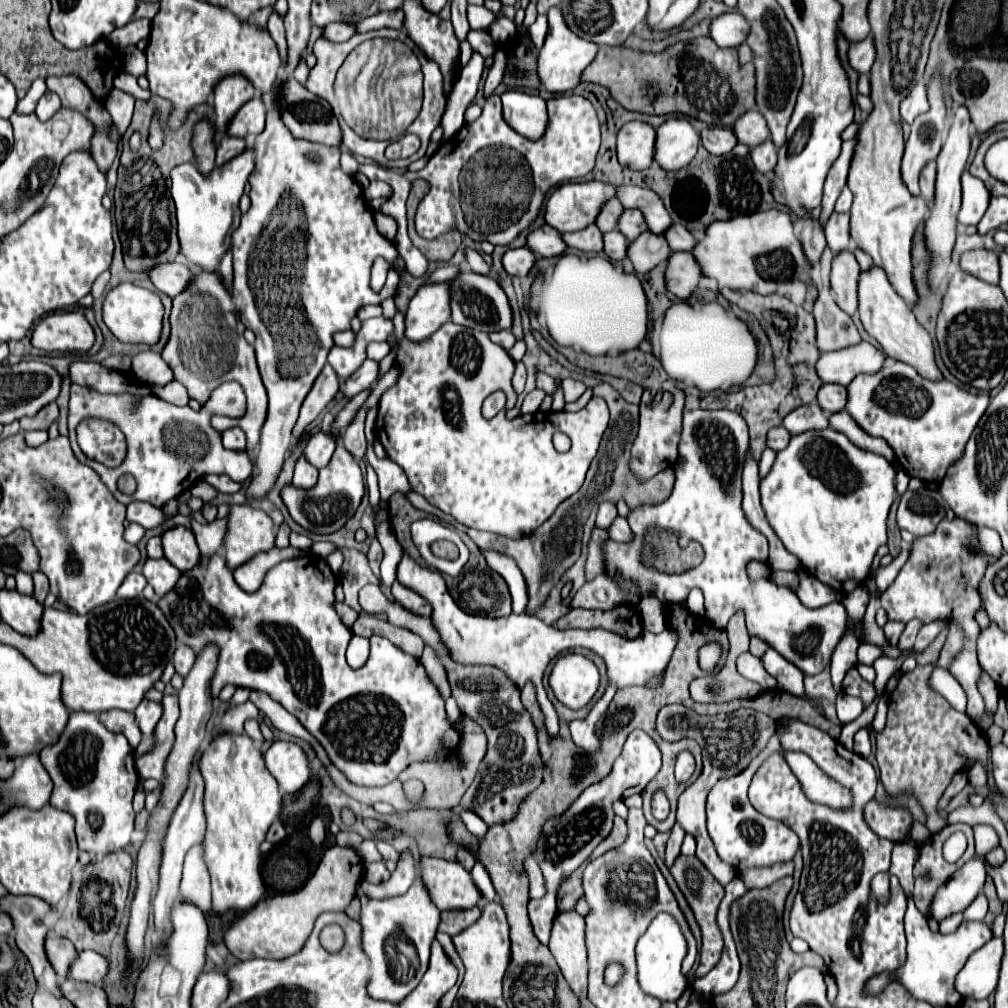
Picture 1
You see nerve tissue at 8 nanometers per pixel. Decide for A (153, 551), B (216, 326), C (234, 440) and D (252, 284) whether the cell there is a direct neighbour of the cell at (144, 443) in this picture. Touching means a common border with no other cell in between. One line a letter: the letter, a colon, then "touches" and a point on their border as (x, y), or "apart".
A: apart
B: touches (213, 426)
C: touches (229, 448)
D: touches (252, 467)

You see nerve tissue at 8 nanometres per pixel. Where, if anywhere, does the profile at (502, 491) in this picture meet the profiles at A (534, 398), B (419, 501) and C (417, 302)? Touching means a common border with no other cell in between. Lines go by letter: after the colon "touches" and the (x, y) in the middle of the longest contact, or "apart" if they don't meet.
A: touches (529, 413)
B: touches (424, 496)
C: touches (429, 336)

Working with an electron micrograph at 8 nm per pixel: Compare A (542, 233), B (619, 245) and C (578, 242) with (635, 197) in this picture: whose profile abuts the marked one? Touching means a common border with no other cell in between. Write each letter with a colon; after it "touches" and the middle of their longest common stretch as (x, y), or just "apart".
A: apart
B: apart
C: apart

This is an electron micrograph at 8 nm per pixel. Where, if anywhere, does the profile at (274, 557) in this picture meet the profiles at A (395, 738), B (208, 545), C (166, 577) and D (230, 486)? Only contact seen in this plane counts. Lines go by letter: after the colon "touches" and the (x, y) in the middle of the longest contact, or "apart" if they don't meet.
A: touches (263, 578)
B: apart
C: apart
D: apart

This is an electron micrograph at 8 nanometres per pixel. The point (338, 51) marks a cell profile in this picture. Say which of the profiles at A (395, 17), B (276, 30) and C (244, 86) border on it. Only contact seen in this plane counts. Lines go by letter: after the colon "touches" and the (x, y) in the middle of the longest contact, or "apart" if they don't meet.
A: touches (380, 28)
B: apart
C: apart

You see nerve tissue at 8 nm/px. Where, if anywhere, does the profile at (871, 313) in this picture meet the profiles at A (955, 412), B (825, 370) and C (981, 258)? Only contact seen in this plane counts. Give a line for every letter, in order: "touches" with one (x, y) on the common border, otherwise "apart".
A: touches (915, 369)
B: touches (884, 353)
C: apart

